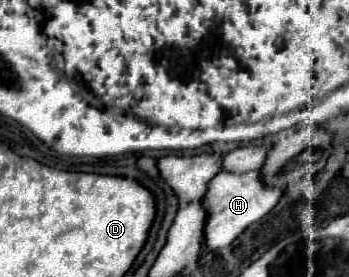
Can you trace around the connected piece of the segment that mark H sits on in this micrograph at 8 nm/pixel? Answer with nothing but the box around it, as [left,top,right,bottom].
[201,170,281,254]

